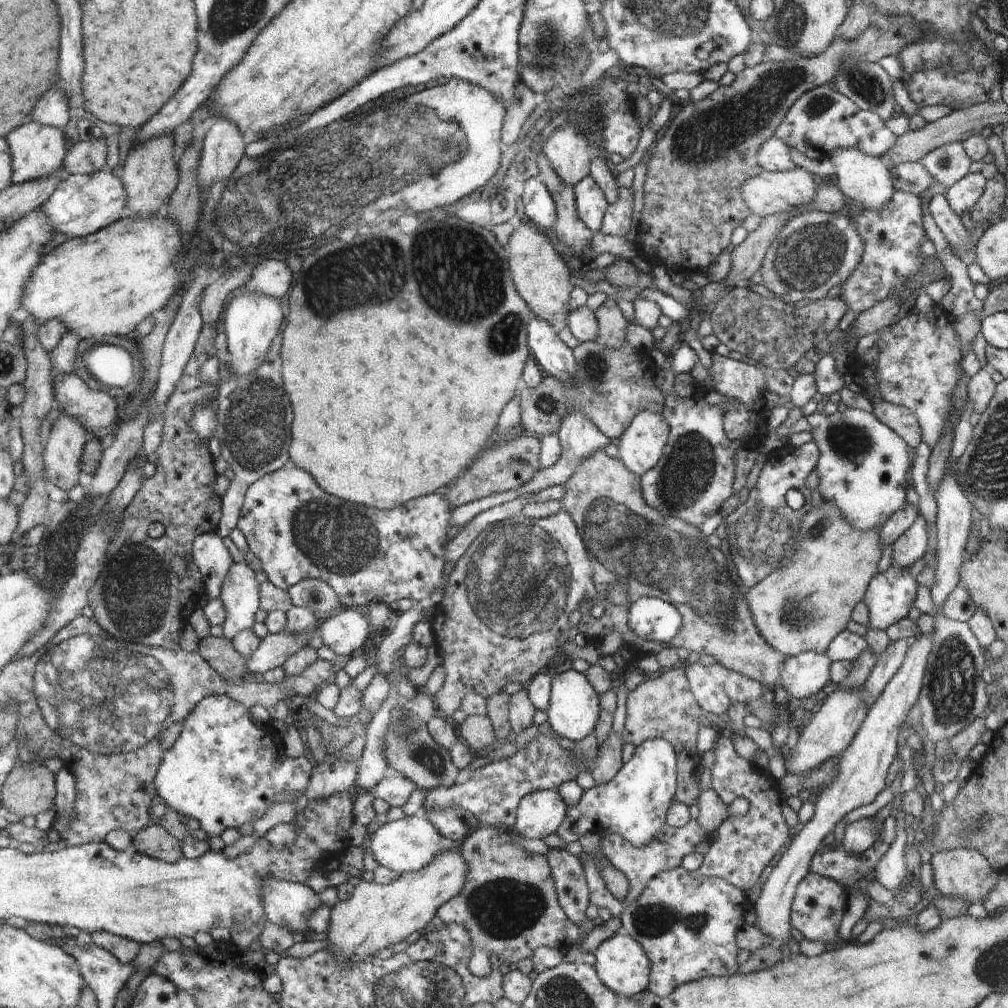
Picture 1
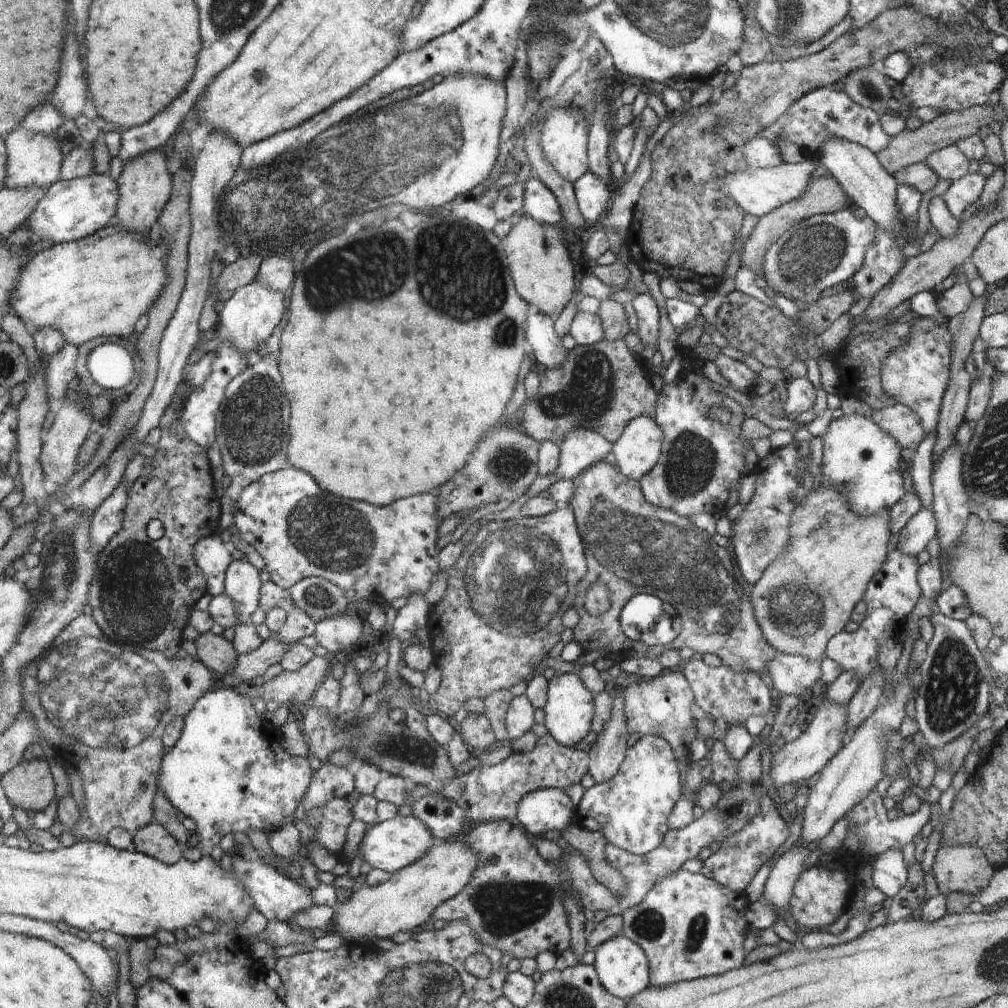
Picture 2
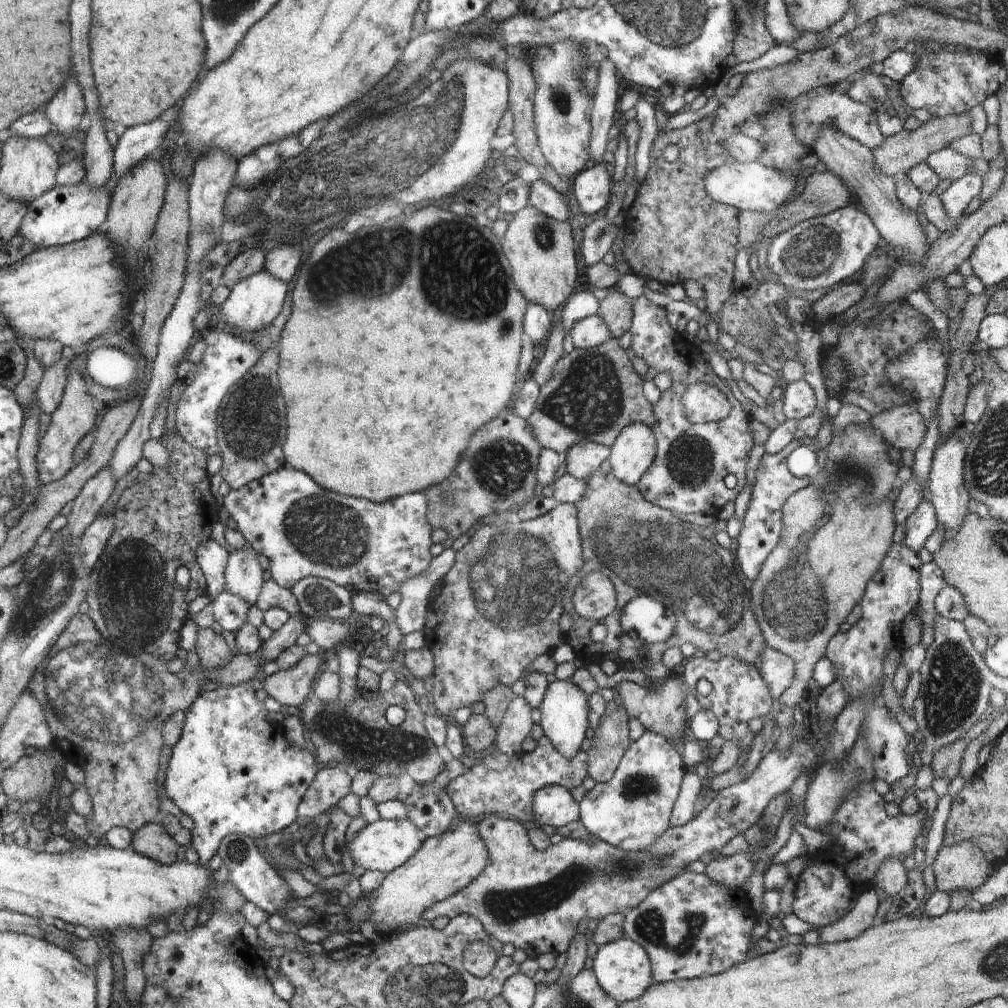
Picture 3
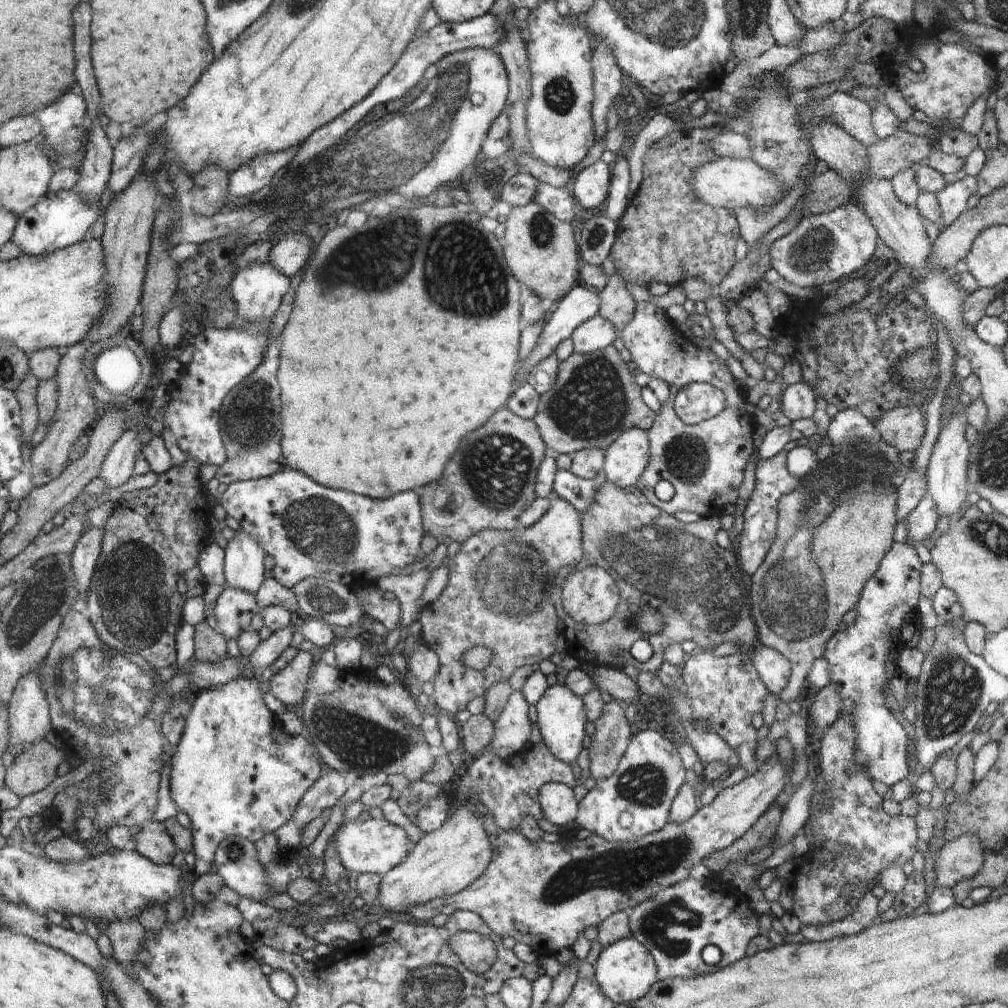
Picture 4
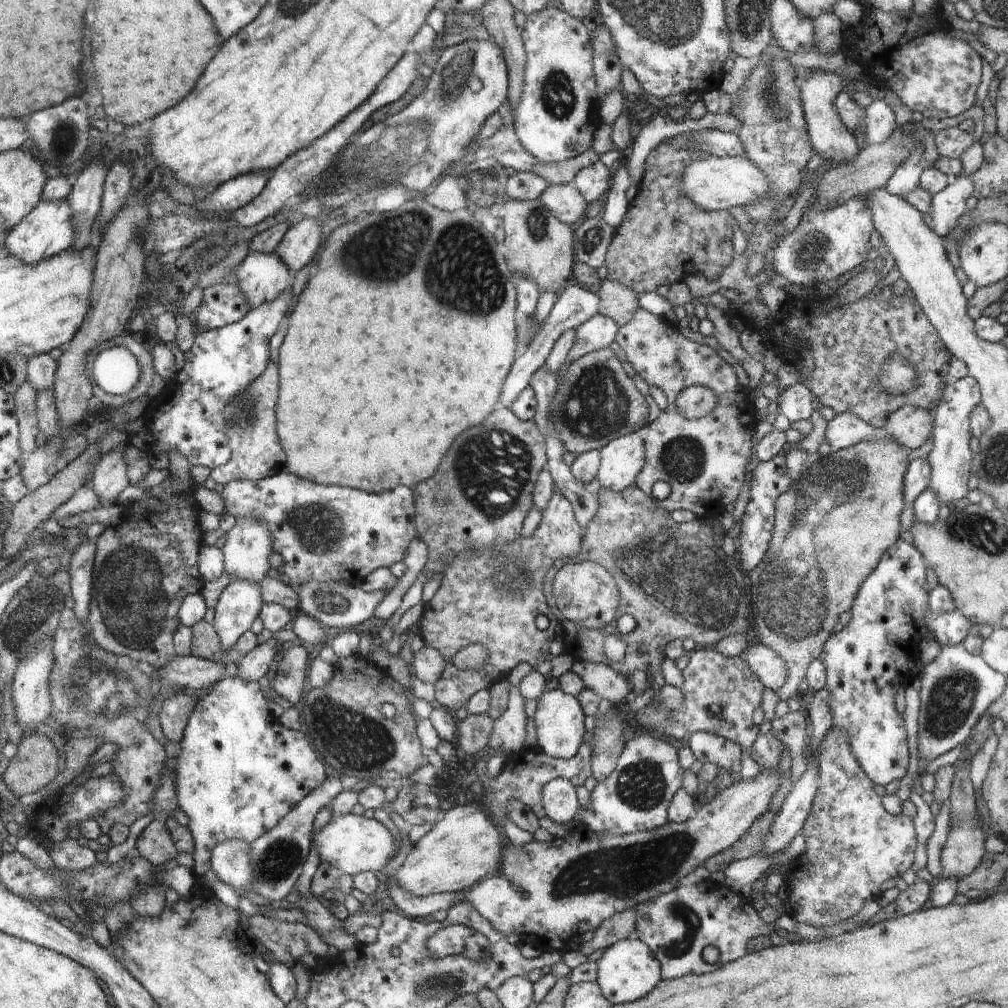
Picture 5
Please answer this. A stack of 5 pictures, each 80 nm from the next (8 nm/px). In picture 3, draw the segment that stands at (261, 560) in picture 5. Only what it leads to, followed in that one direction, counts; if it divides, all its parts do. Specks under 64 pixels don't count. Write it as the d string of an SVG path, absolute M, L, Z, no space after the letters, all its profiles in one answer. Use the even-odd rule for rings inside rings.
M252 548L235 549L225 568L225 590L254 607L264 582L264 571Z

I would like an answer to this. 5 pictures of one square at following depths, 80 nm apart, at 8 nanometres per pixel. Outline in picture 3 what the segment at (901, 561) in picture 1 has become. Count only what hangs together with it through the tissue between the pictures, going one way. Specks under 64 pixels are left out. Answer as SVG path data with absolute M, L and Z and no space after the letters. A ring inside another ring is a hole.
M926 497L906 519L906 532L902 543L918 552L924 547L928 536L936 530L937 524L934 505Z

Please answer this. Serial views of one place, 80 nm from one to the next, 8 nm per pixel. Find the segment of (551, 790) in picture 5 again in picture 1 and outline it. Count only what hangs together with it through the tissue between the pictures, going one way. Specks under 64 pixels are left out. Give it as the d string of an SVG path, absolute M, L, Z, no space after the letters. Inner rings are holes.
M540 789L526 795L517 806L513 831L536 841L556 833L566 820L566 802L560 793Z

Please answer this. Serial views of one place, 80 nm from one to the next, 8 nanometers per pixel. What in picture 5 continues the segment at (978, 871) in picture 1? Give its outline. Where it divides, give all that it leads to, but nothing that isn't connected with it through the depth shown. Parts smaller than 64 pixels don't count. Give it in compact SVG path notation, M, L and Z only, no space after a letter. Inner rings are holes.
M970 755L962 758L955 767L955 776L953 777L949 798L952 817L950 818L950 831L948 832L946 845L941 853L942 876L940 878L952 878L954 876L954 878L960 880L976 870L982 856L987 852L984 852L984 832L976 824L976 816L979 816L979 813L977 812L977 804L974 801L974 788L972 788L972 782L970 782Z

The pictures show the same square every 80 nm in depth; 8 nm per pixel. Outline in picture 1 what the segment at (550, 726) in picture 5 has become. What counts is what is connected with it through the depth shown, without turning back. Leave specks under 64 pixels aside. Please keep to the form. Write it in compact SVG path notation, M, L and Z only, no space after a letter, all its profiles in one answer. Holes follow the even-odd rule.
M569 669L554 675L551 682L551 699L547 708L548 724L552 727L556 737L570 738L577 742L588 736L594 730L600 718L600 694L593 687L593 683L584 673Z

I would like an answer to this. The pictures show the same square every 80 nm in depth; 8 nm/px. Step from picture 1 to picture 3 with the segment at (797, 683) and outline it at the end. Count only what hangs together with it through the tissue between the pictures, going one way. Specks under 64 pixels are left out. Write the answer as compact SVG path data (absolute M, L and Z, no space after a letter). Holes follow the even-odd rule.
M766 646L757 668L777 704L779 696L795 679L795 660L787 654Z

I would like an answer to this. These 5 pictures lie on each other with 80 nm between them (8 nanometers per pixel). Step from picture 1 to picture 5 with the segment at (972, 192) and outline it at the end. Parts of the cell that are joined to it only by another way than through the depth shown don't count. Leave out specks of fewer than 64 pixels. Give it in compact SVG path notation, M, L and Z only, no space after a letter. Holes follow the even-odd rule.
M960 175L956 182L948 184L944 190L931 196L930 215L932 226L930 228L942 239L958 226L960 216L966 210L966 200L972 194L972 178Z

